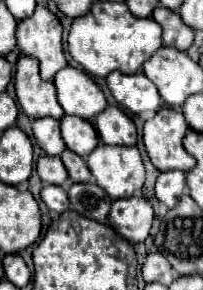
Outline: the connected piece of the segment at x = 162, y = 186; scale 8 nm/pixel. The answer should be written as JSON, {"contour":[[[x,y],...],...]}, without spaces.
{"contour":[[[181,170],[159,174],[155,184],[155,194],[167,208],[173,208],[177,200],[183,196],[183,192],[185,192],[185,174]]]}

